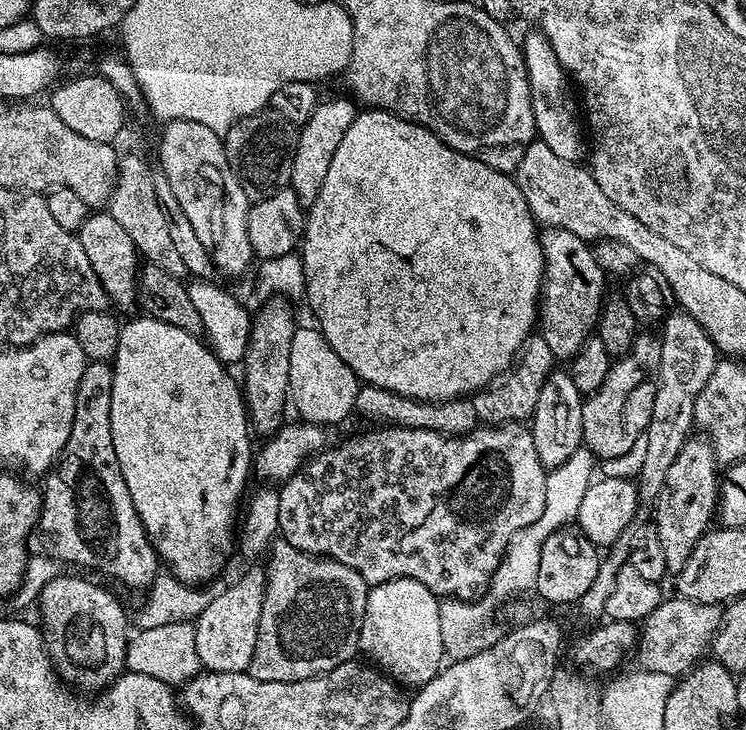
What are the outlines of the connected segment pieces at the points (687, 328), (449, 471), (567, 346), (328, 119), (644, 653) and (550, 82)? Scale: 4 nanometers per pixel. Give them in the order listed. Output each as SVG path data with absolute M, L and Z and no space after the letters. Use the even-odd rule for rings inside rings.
M683 310L669 311L663 317L664 332L660 336L660 370L654 377L656 397L652 400L652 413L648 416L648 433L642 440L646 450L646 458L642 458L642 470L638 477L639 503L655 505L658 494L662 490L662 482L666 482L666 473L674 458L678 458L678 450L682 450L685 441L690 438L688 431L693 431L694 402L696 396L702 394L702 386L714 374L714 366L718 353L714 342L698 326L698 322L689 312Z
M524 422L489 424L475 427L465 436L444 436L434 430L391 426L380 426L372 431L376 432L364 432L361 436L352 436L345 444L333 443L323 452L316 453L307 464L301 466L299 472L295 472L289 480L279 485L281 498L278 507L279 535L286 542L290 542L290 546L309 552L311 556L331 558L350 566L350 570L362 574L362 578L369 586L398 578L410 578L414 582L422 582L422 586L426 586L437 598L455 598L460 602L475 601L479 597L476 595L479 592L481 595L492 583L492 576L498 570L500 559L508 549L510 538L518 530L530 526L530 522L536 521L542 514L542 506L546 506L548 472L542 466L542 462L538 462L531 427Z
M544 228L540 232L540 245L544 255L544 283L538 305L538 335L546 338L553 358L568 362L597 331L600 307L606 298L606 274L594 262L592 244L578 238L578 234L570 234L570 230Z
M347 95L344 96L336 96L333 100L321 99L316 105L314 114L310 114L310 118L306 118L306 122L299 125L288 187L294 190L298 202L305 210L314 206L314 198L318 198L318 190L322 190L322 181L330 171L334 150L338 150L350 122L354 122L356 117L357 105Z
M681 596L673 597L663 599L642 621L634 655L643 671L676 678L686 673L707 653L712 637L720 628L724 610L719 604L696 603Z
M532 30L532 33L522 40L522 51L530 84L530 102L534 110L537 137L546 142L546 146L550 146L550 150L554 150L558 158L571 164L583 161L583 156L584 159L586 156L586 132L582 127L578 96L570 83L568 73L558 62L550 42L539 30Z

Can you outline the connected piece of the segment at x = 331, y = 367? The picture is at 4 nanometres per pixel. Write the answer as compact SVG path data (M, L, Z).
M297 327L289 352L289 397L305 423L331 427L352 416L355 411L360 381L350 366L342 362L334 348L317 327Z

